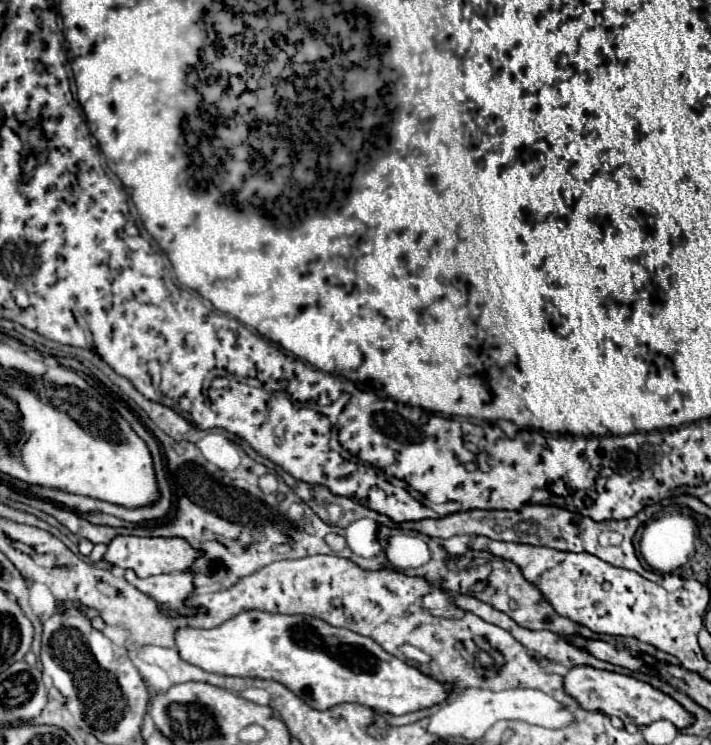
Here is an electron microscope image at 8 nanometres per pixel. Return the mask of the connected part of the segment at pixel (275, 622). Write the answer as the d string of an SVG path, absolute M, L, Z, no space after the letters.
M242 611L236 617L228 619L214 629L178 629L176 647L180 657L204 671L232 675L232 677L260 677L274 679L284 683L290 691L302 697L314 709L330 709L338 703L360 703L374 709L376 713L388 715L406 715L424 707L442 703L452 687L440 683L430 675L424 675L420 669L400 661L398 657L386 653L378 643L368 637L362 637L350 629L332 627L322 619L310 615L280 615L266 611Z

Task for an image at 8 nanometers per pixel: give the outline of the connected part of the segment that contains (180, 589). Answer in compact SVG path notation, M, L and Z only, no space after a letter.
M128 569L126 581L152 597L160 605L160 611L170 613L170 617L196 617L196 613L200 613L200 609L188 609L188 601L194 595L190 571L142 579L132 569Z

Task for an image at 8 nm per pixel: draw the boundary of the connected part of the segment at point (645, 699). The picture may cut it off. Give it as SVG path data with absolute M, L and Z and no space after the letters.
M574 667L568 671L564 677L564 687L566 693L572 695L580 707L588 711L600 711L610 717L620 717L626 725L650 725L658 719L670 721L676 729L686 729L692 725L694 717L670 695L654 689L650 683L638 681L632 675L622 675L622 673L612 673L612 671L600 671L594 667Z

